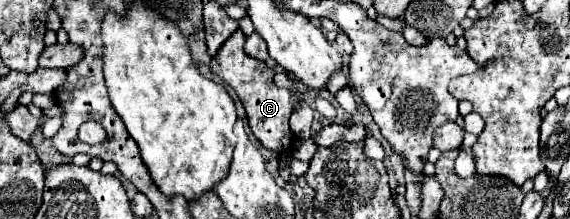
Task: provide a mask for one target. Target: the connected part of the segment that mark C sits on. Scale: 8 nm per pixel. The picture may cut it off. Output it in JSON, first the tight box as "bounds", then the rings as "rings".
{"bounds":[210,30,298,154],"rings":[[[236,30],[222,44],[222,48],[216,52],[216,56],[210,62],[210,70],[234,88],[234,92],[238,94],[238,98],[246,110],[248,126],[250,126],[252,134],[258,138],[258,142],[264,148],[274,150],[278,154],[290,152],[296,142],[292,142],[292,130],[288,126],[288,120],[290,120],[292,112],[296,112],[296,108],[298,108],[298,98],[290,90],[276,88],[272,84],[272,76],[274,76],[272,68],[268,68],[262,60],[254,60],[244,54],[244,34],[240,30]]]}

